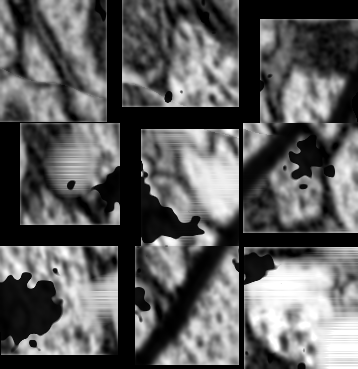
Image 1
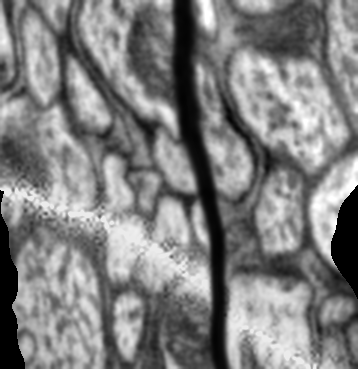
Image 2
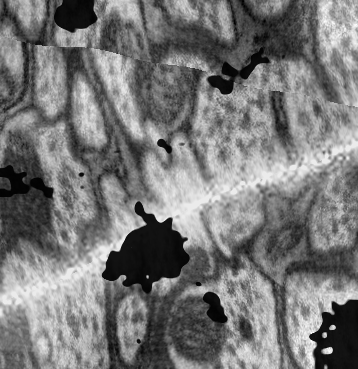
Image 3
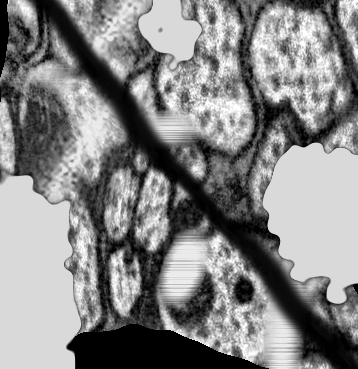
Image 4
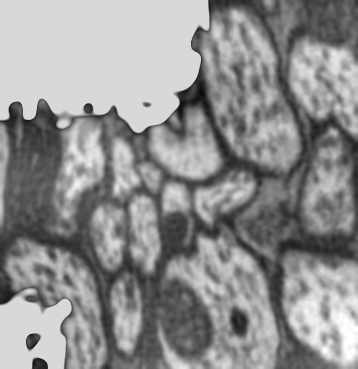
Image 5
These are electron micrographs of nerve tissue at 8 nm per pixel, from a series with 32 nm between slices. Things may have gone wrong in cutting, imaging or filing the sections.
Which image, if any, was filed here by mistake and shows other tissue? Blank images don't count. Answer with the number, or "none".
none

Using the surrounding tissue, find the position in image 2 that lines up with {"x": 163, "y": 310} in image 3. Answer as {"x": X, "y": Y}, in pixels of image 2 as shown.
{"x": 159, "y": 308}

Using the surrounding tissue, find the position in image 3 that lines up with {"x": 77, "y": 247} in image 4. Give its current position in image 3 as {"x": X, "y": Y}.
{"x": 87, "y": 295}

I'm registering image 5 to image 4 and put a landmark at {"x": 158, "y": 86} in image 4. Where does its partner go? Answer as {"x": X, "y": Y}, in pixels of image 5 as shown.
{"x": 213, "y": 120}

